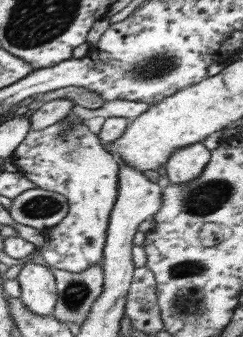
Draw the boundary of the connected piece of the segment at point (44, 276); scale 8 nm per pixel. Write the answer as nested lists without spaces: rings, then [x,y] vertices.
[[[27,261],[21,266],[16,279],[20,286],[19,300],[23,306],[35,316],[51,316],[57,294],[49,268]]]

